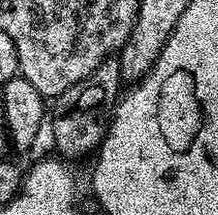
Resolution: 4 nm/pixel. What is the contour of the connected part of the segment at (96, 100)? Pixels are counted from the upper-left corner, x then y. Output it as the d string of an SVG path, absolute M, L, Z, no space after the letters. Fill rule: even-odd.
M110 56L103 60L103 64L99 64L99 68L95 68L95 72L91 72L91 76L79 80L79 84L71 84L67 92L52 99L51 122L53 118L53 142L58 150L56 153L66 159L85 158L89 153L92 155L105 139L113 108L117 105L122 90L121 69L117 58Z

